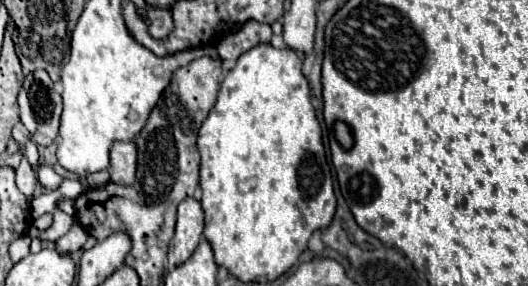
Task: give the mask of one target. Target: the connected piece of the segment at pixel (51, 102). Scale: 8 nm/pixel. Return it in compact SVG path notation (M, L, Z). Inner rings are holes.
M39 69L25 77L23 87L19 91L19 113L25 129L31 133L31 139L37 145L51 145L59 135L59 119L61 119L61 95L55 91L55 83L49 79L47 71Z

